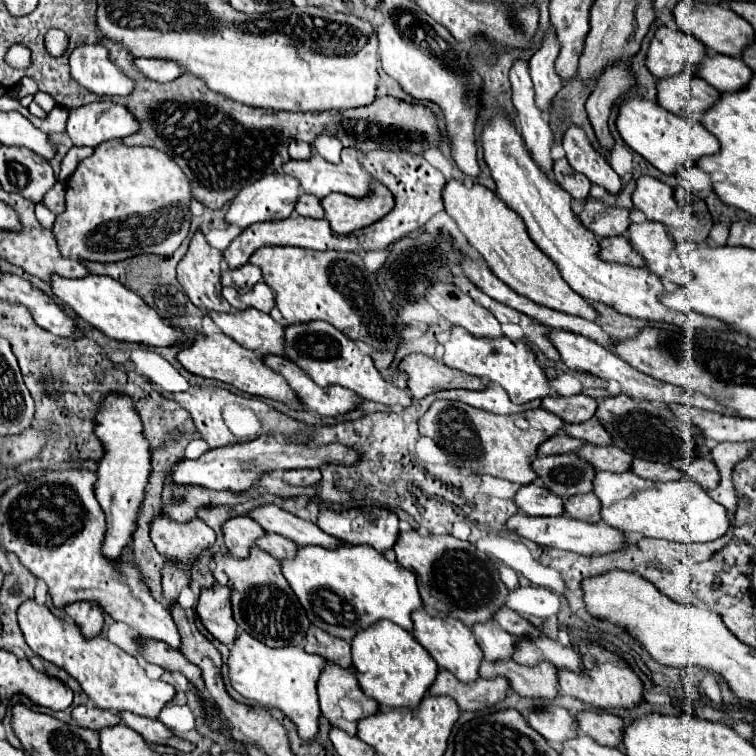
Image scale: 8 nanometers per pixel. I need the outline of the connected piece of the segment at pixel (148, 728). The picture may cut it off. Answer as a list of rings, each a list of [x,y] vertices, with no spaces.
[[[121,712],[119,714],[121,720],[133,728],[135,732],[139,732],[149,744],[163,744],[163,746],[173,746],[179,752],[191,752],[195,746],[191,742],[181,740],[179,736],[175,736],[169,728],[165,728],[159,720],[147,720],[143,716],[135,716],[129,712]]]

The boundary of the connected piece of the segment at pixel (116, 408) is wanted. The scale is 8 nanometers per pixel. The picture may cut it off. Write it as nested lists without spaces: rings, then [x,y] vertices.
[[[123,392],[105,394],[103,404],[95,416],[97,428],[95,436],[103,446],[103,456],[97,462],[97,482],[95,496],[101,504],[107,518],[107,532],[103,540],[103,556],[107,560],[119,560],[123,556],[123,548],[131,548],[133,532],[137,528],[137,514],[141,502],[145,498],[145,486],[151,474],[151,450],[149,442],[143,436],[143,422],[137,414],[137,408],[129,396]]]

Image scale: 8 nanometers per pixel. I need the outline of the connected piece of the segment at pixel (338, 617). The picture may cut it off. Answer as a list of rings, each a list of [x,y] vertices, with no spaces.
[[[343,544],[331,550],[299,546],[293,558],[281,560],[281,570],[311,624],[347,642],[377,620],[391,620],[411,632],[411,612],[421,608],[415,574],[367,544]]]

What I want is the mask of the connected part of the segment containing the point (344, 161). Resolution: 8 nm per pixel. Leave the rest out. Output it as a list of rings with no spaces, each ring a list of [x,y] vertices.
[[[343,148],[339,164],[327,162],[323,156],[319,156],[319,152],[313,152],[313,156],[309,160],[285,162],[283,172],[289,176],[295,176],[301,182],[303,192],[309,192],[317,198],[325,198],[331,192],[341,192],[341,194],[347,194],[353,198],[367,198],[373,194],[373,188],[375,188],[375,180],[361,168],[361,164],[355,158],[355,150],[351,150],[351,148]]]

